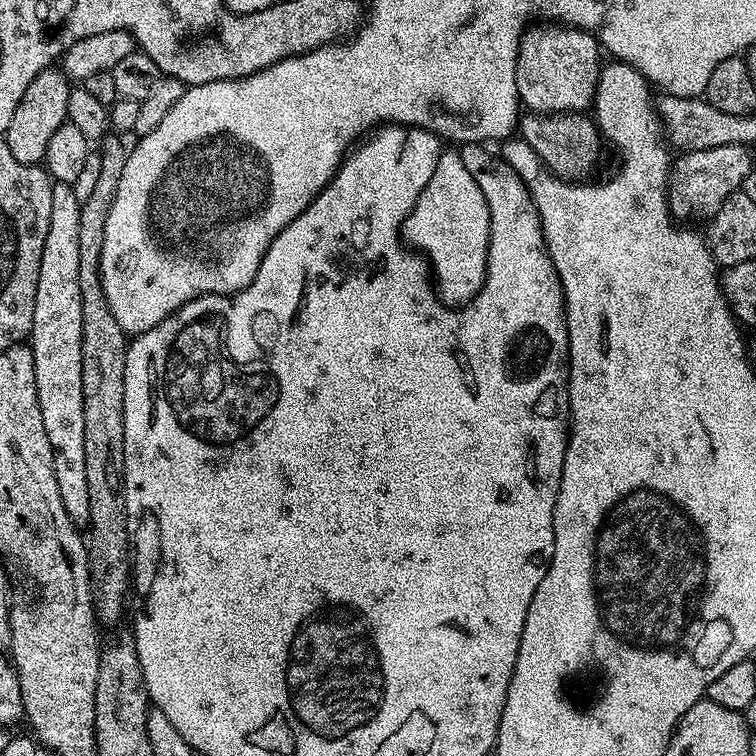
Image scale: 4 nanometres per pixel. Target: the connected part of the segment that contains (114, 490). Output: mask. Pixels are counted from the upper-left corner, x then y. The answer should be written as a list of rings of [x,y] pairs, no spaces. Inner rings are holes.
[[[109,134],[99,141],[98,151],[102,158],[102,166],[98,173],[98,179],[94,186],[94,191],[90,193],[90,198],[86,198],[80,205],[80,217],[78,218],[78,282],[80,283],[80,293],[82,294],[82,410],[86,414],[86,490],[90,493],[90,529],[92,537],[87,537],[88,546],[88,574],[92,577],[92,603],[96,605],[96,615],[99,623],[116,624],[120,620],[120,615],[124,612],[124,599],[130,596],[130,545],[128,543],[128,519],[124,509],[124,395],[126,394],[126,354],[128,353],[129,337],[118,326],[114,314],[110,314],[110,306],[106,302],[104,292],[100,289],[100,255],[102,254],[102,234],[106,226],[106,214],[110,214],[110,206],[114,202],[114,194],[118,194],[118,182],[122,182],[122,170],[126,170],[130,152],[116,134]]]

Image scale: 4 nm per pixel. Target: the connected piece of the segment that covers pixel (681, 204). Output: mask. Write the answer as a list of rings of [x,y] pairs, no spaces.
[[[731,144],[730,146],[713,146],[711,150],[694,150],[675,157],[670,169],[670,179],[668,181],[668,210],[673,217],[680,222],[688,222],[691,216],[704,216],[711,218],[722,210],[722,202],[730,198],[736,192],[741,191],[744,179],[754,171],[752,156],[749,145]]]

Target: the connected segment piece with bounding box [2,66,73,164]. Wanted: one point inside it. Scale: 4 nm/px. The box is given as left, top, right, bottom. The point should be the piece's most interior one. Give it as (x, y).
(36, 119)

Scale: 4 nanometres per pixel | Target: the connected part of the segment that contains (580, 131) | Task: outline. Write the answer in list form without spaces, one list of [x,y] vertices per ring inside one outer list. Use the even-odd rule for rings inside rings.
[[[525,111],[518,121],[518,132],[524,141],[538,154],[541,165],[553,176],[573,182],[583,181],[596,168],[600,160],[602,137],[593,117],[579,112],[538,112]]]

